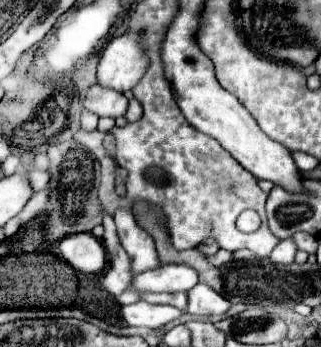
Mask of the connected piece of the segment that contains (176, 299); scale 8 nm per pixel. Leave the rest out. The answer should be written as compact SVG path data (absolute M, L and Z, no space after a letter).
M177 292L177 294L141 294L141 298L145 302L151 304L169 304L175 308L185 310L187 308L187 294L185 292Z

